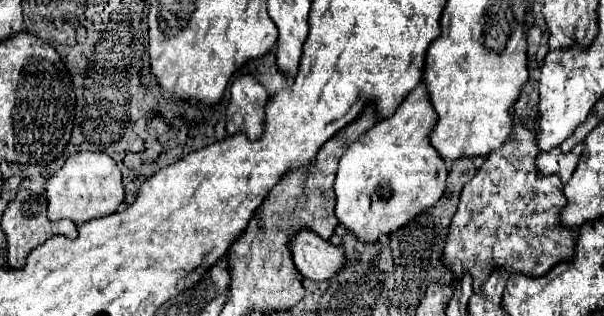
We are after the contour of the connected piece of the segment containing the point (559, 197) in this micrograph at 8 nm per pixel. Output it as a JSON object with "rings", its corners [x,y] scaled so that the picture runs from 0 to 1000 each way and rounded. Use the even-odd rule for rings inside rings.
{"rings":[[[881,79],[871,104],[874,130],[874,263],[864,275],[861,313],[854,326],[851,402],[838,453],[825,478],[815,478],[778,579],[768,585],[758,668],[748,687],[738,782],[732,820],[745,832],[752,877],[768,858],[785,877],[785,921],[808,883],[818,845],[834,845],[841,864],[901,870],[927,826],[950,807],[954,756],[950,725],[934,718],[927,674],[937,655],[937,617],[930,604],[930,573],[924,554],[904,566],[891,560],[887,491],[891,491],[891,237],[894,212],[887,199],[887,161],[897,123],[897,92]]]}

